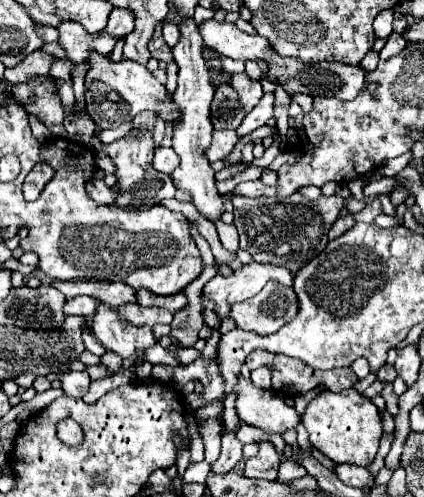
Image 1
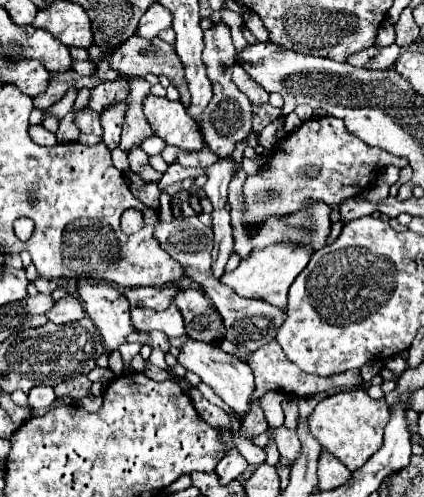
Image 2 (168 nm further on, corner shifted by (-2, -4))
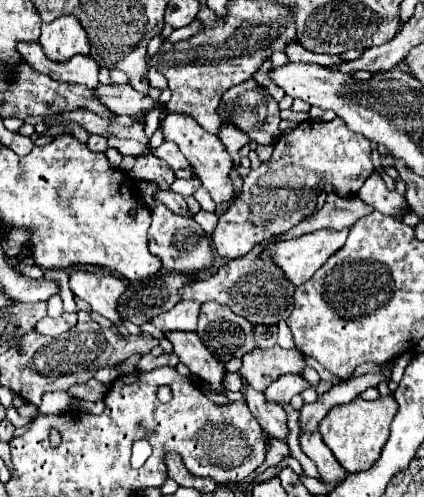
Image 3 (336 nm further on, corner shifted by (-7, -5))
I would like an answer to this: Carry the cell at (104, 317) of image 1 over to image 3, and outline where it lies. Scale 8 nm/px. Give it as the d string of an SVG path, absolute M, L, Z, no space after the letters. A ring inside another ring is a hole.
M73 270L69 274L69 284L77 298L85 300L95 312L109 318L115 328L119 330L125 328L125 322L117 312L117 302L127 290L123 278L115 274L105 274L105 272Z

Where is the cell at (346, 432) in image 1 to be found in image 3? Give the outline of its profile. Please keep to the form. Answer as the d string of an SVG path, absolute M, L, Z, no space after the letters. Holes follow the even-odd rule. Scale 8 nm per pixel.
M385 396L373 402L355 398L349 404L331 408L327 416L319 422L319 432L323 436L323 442L331 448L333 456L339 460L339 464L347 472L361 472L361 470L371 468L375 460L379 458L389 438L389 424L391 424L391 418L395 416L395 410L397 406L395 406L393 396Z

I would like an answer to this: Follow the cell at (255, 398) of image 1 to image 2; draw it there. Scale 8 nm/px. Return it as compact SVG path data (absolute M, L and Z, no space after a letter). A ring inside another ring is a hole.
M188 339L182 347L180 347L180 355L178 355L178 363L196 373L232 411L236 411L238 415L246 415L250 409L250 393L254 389L254 375L250 371L250 367L240 361L238 357L224 353L220 347L212 347L212 345L204 345L198 343L194 339Z

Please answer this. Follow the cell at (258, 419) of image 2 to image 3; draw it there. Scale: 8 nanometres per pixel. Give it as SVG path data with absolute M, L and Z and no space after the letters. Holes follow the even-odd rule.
M283 376L279 380L275 380L267 390L265 390L265 400L267 402L275 402L275 404L289 404L291 398L295 394L301 394L305 390L303 386L303 378L301 376Z

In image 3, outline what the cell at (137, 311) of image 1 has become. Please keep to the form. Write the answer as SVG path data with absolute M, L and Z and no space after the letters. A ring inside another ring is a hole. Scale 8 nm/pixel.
M181 300L175 308L169 312L159 314L157 318L151 320L151 324L163 332L173 332L173 330L195 330L197 328L197 316L199 316L199 302L191 300Z

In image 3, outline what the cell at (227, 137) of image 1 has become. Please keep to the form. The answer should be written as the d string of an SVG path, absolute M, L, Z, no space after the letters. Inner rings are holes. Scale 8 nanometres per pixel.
M163 142L159 148L153 150L153 154L163 158L173 170L179 170L179 168L191 170L191 164L187 162L187 158L183 158L183 154L179 152L179 148L173 142Z

